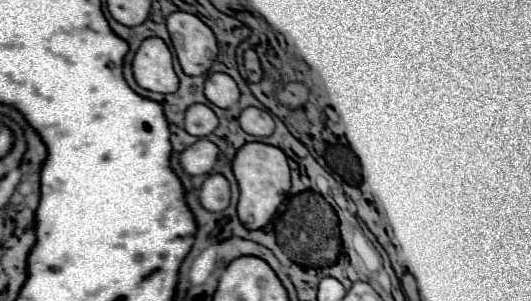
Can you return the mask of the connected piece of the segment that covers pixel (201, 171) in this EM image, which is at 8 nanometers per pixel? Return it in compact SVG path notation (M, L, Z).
M198 139L194 145L190 145L180 161L182 161L182 167L186 173L190 175L206 175L212 171L216 159L218 159L218 153L220 153L220 147L208 139Z

